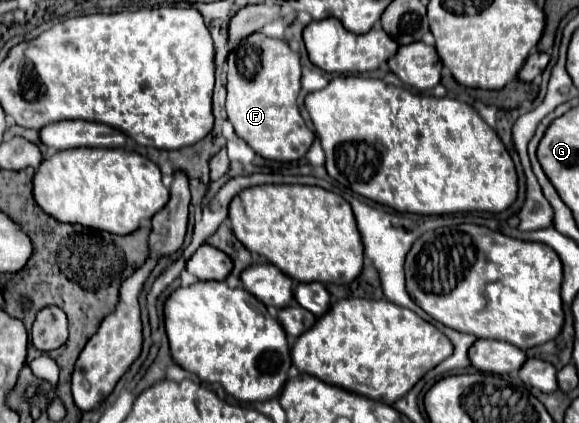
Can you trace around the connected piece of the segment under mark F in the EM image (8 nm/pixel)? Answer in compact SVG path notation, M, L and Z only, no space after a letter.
M260 31L242 39L238 49L228 55L228 121L232 123L236 135L264 159L296 161L304 157L314 141L314 133L304 125L296 105L296 97L300 93L300 73L302 67L298 53L294 53L286 41L266 37Z

